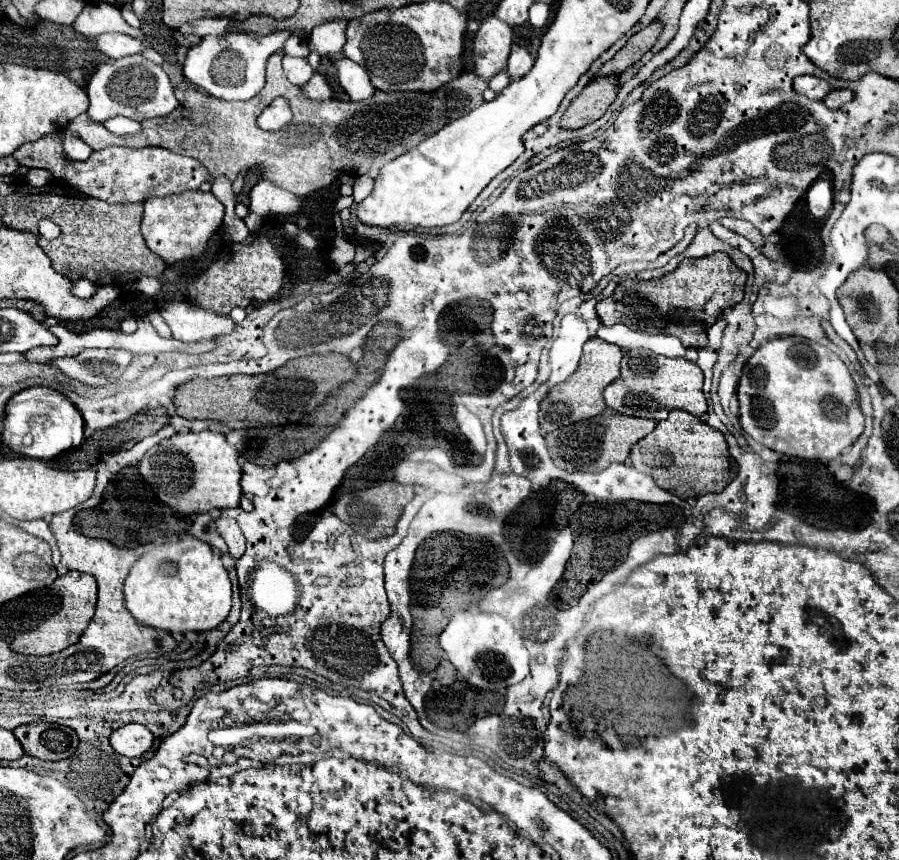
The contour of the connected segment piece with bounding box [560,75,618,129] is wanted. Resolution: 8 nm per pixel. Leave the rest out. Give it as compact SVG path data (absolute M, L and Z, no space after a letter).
M600 77L596 81L590 81L584 91L568 105L560 119L562 129L580 129L584 125L590 125L592 121L600 119L604 111L610 107L610 103L616 99L616 83L618 77Z

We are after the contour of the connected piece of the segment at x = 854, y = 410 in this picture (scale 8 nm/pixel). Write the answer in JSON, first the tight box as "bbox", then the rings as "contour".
{"bbox":[738,337,864,461],"contour":[[[776,337],[760,345],[746,361],[738,383],[740,425],[764,447],[808,461],[836,459],[864,431],[864,415],[858,403],[858,391],[848,367],[830,349],[804,337]]]}

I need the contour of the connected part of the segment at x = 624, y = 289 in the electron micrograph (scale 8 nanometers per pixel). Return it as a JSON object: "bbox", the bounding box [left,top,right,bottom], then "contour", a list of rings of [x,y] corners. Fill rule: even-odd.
{"bbox":[596,253,746,349],"contour":[[[714,253],[702,259],[684,259],[672,273],[658,279],[620,281],[610,297],[596,303],[596,313],[604,325],[624,323],[646,333],[662,331],[680,337],[684,347],[702,349],[706,345],[706,329],[724,307],[734,307],[742,301],[744,285],[746,273],[726,253]]]}

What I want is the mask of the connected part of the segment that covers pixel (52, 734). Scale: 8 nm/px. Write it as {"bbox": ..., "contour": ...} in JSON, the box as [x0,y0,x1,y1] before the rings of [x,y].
{"bbox":[14,721,78,761],"contour":[[[36,721],[20,725],[14,735],[28,755],[44,761],[62,761],[72,757],[78,747],[76,731],[66,725]]]}

